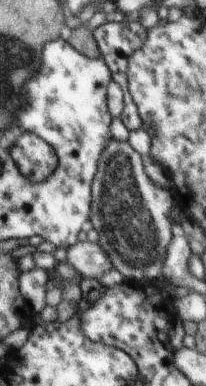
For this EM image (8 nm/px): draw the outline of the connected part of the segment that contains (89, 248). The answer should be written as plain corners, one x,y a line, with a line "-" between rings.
77,241
67,249
68,264
73,266
83,279
99,279
113,269
111,258
99,242

